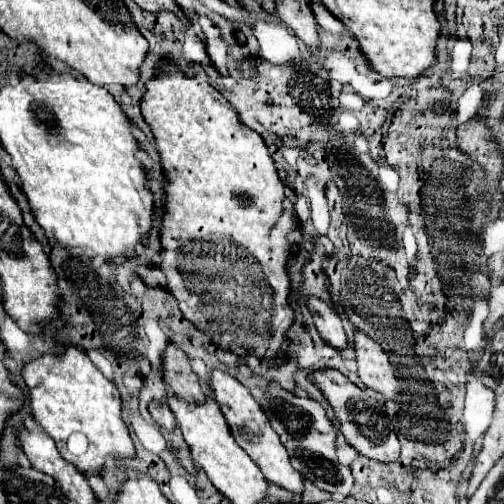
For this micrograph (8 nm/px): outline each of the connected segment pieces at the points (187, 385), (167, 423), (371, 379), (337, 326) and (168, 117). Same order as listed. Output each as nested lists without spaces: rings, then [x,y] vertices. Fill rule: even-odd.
[[[172,343],[162,353],[162,379],[166,383],[166,389],[176,397],[190,403],[204,401],[204,391],[198,383],[196,373],[192,371],[186,355]]]
[[[150,401],[150,405],[148,405],[148,411],[150,411],[150,415],[152,415],[152,419],[162,427],[162,429],[166,429],[166,431],[172,431],[174,429],[174,423],[176,423],[176,419],[174,419],[174,415],[172,415],[172,411],[168,409],[168,405],[164,405],[164,403],[160,403],[160,401]]]
[[[356,331],[352,347],[356,351],[356,363],[358,363],[356,373],[360,381],[366,387],[372,387],[376,393],[384,395],[386,399],[396,399],[400,395],[396,387],[398,379],[382,347],[362,331]]]
[[[308,297],[306,299],[308,311],[312,313],[314,325],[318,329],[318,333],[322,335],[322,339],[332,345],[334,349],[344,349],[346,347],[346,333],[342,329],[342,321],[338,317],[338,313],[320,297]]]
[[[162,59],[158,63],[158,73],[146,83],[146,91],[142,95],[140,101],[140,109],[142,109],[142,117],[144,121],[150,125],[154,139],[156,139],[156,151],[160,155],[160,165],[162,165],[162,173],[166,177],[166,185],[164,185],[164,215],[162,215],[162,225],[160,225],[160,243],[162,243],[162,251],[158,257],[158,267],[164,271],[166,275],[166,287],[168,291],[174,295],[174,299],[180,305],[182,315],[192,321],[202,333],[206,333],[208,337],[212,337],[220,347],[240,355],[240,357],[248,357],[248,355],[256,355],[260,361],[268,363],[270,367],[276,367],[280,363],[284,363],[284,353],[282,347],[286,345],[286,329],[292,325],[294,321],[294,311],[288,305],[288,291],[290,291],[290,279],[286,275],[286,261],[292,253],[292,243],[288,241],[288,233],[292,229],[296,229],[296,221],[294,221],[294,207],[292,203],[286,199],[284,195],[284,185],[276,173],[274,161],[266,149],[264,139],[248,129],[236,109],[226,101],[226,97],[216,91],[206,79],[200,77],[186,77],[184,71],[180,71],[174,63],[170,63],[168,59]],[[204,271],[214,271],[214,275],[210,277],[210,281],[204,281]]]

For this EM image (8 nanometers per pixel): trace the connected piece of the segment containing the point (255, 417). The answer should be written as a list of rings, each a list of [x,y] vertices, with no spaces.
[[[220,369],[210,371],[208,385],[210,385],[212,395],[218,401],[222,413],[226,415],[226,423],[230,425],[230,433],[234,433],[234,441],[238,441],[238,447],[242,447],[248,453],[248,457],[258,465],[258,469],[262,469],[264,477],[268,481],[284,487],[290,493],[302,493],[304,477],[290,465],[286,447],[280,443],[280,437],[272,431],[268,417],[264,415],[260,405],[254,401],[250,391],[238,379],[234,379],[232,375],[228,375]]]

